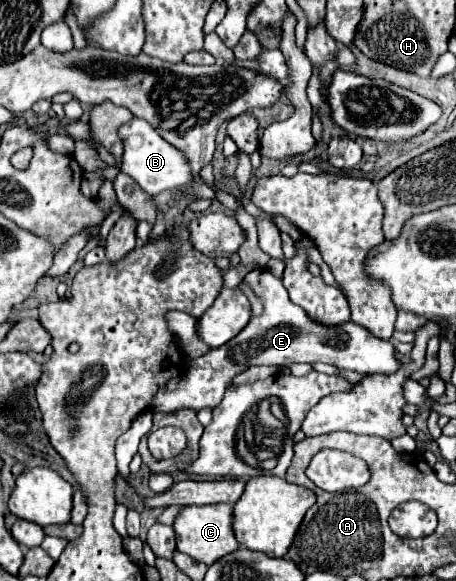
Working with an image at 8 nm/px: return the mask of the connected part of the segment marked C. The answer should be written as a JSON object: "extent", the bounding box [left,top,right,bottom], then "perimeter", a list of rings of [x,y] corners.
{"extent":[173,504,237,564],"perimeter":[[[229,504],[183,506],[173,522],[177,550],[203,564],[213,564],[221,556],[233,552],[237,548],[237,540],[231,532],[231,512],[233,512],[233,508]]]}

